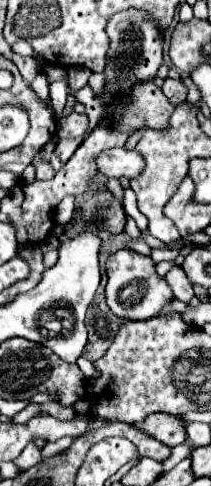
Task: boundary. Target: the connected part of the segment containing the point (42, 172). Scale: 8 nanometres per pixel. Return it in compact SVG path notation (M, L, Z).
M36 155L36 159L32 163L36 167L36 179L52 179L54 177L54 171L52 171L50 163L48 161L42 161L40 155Z

